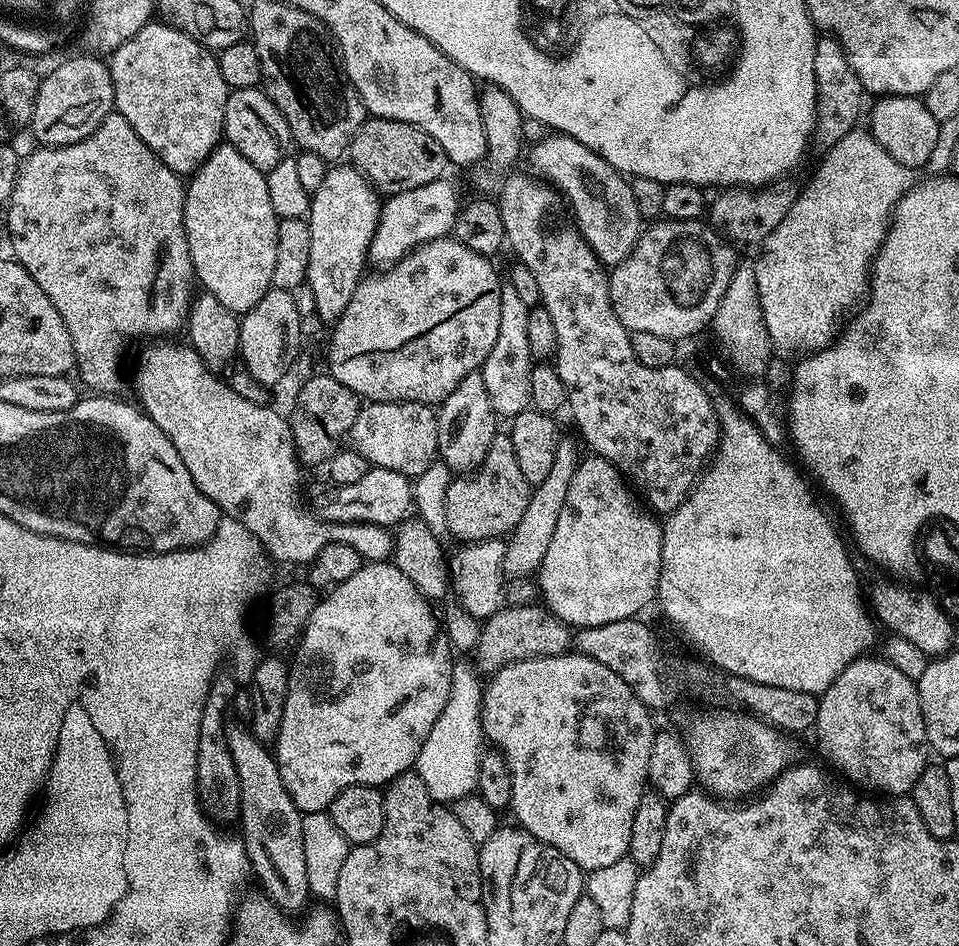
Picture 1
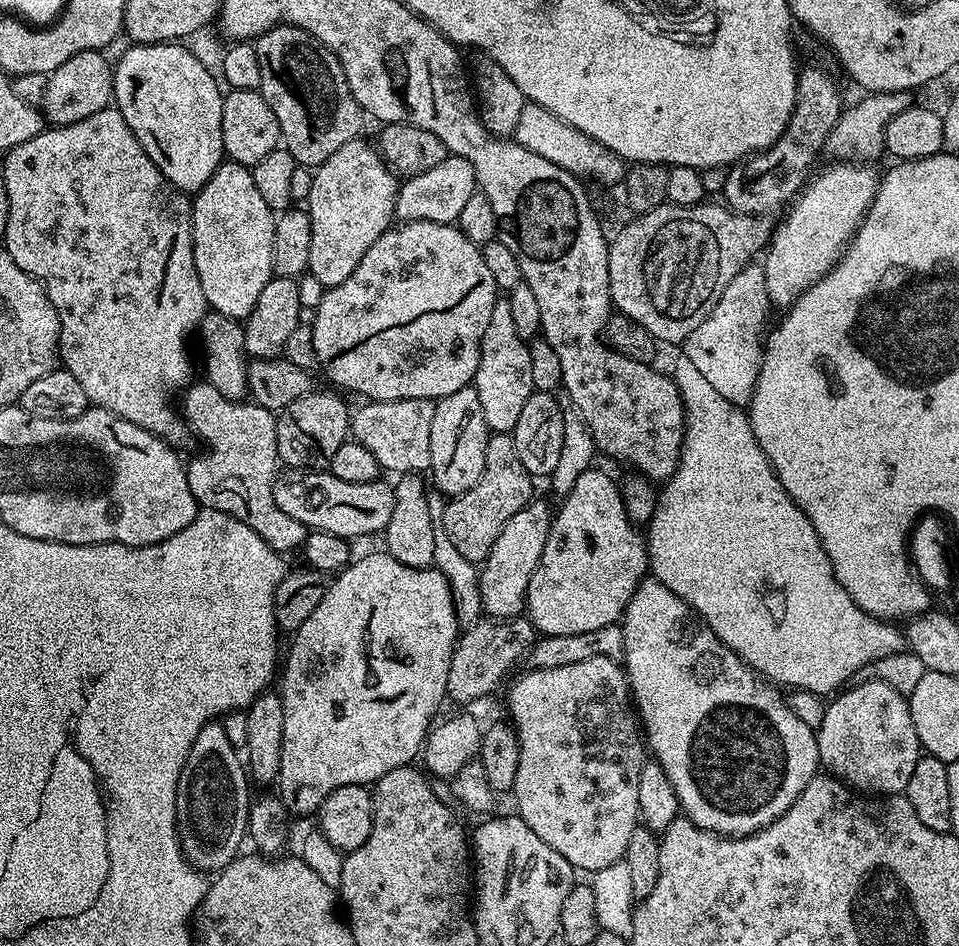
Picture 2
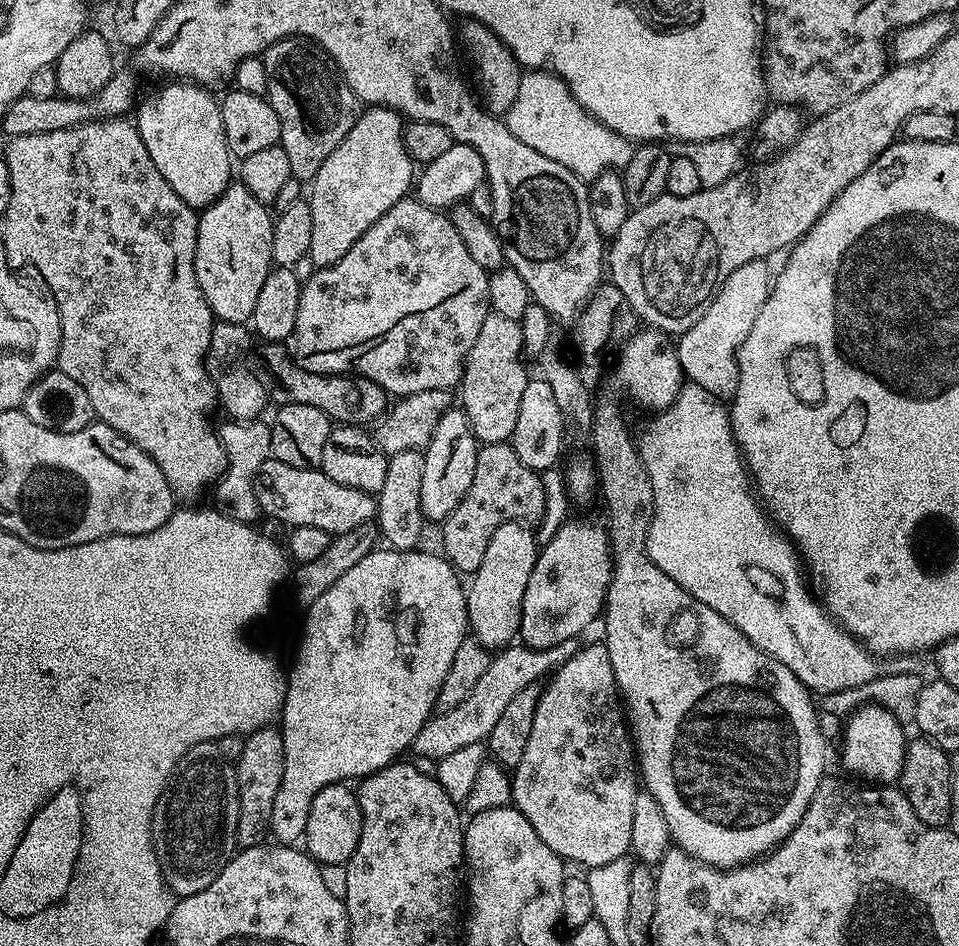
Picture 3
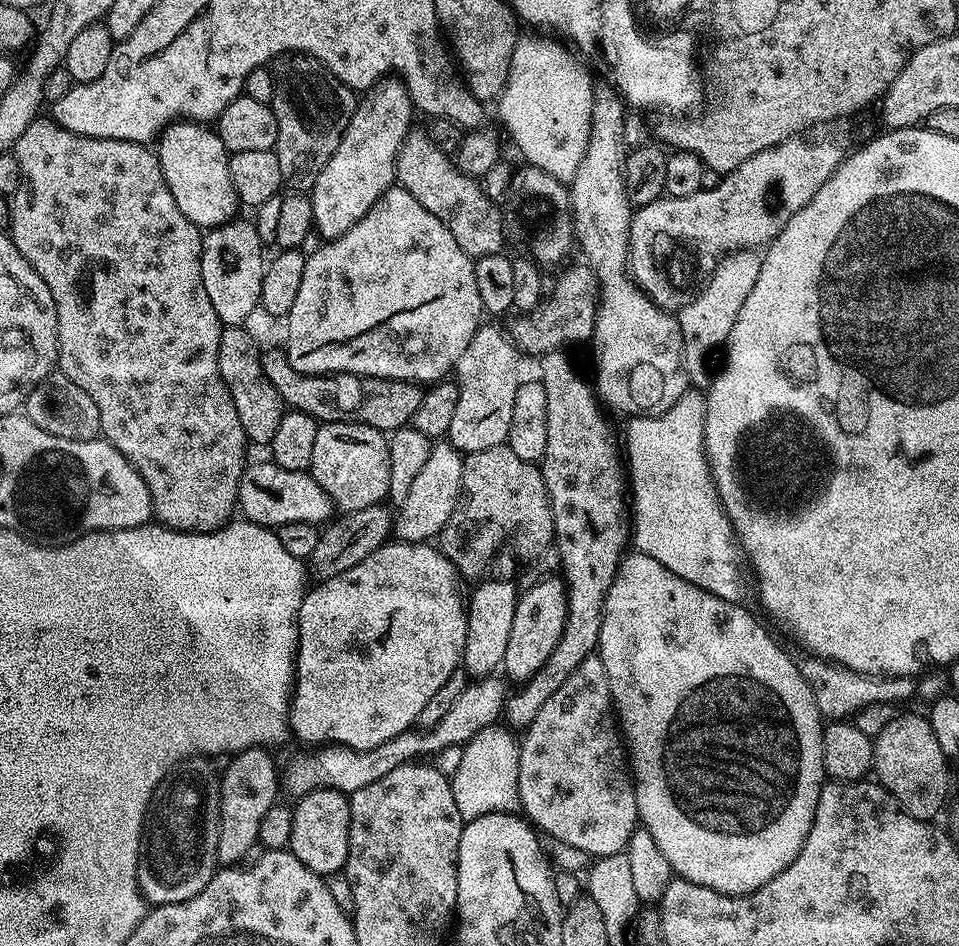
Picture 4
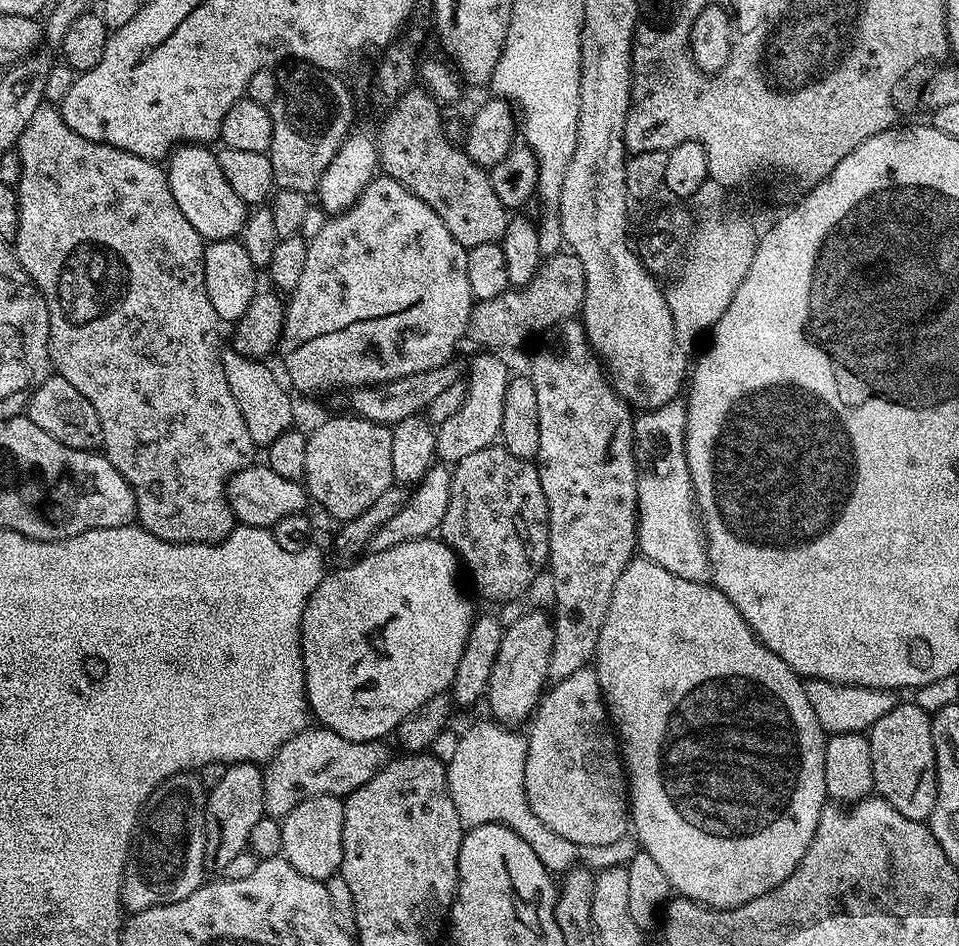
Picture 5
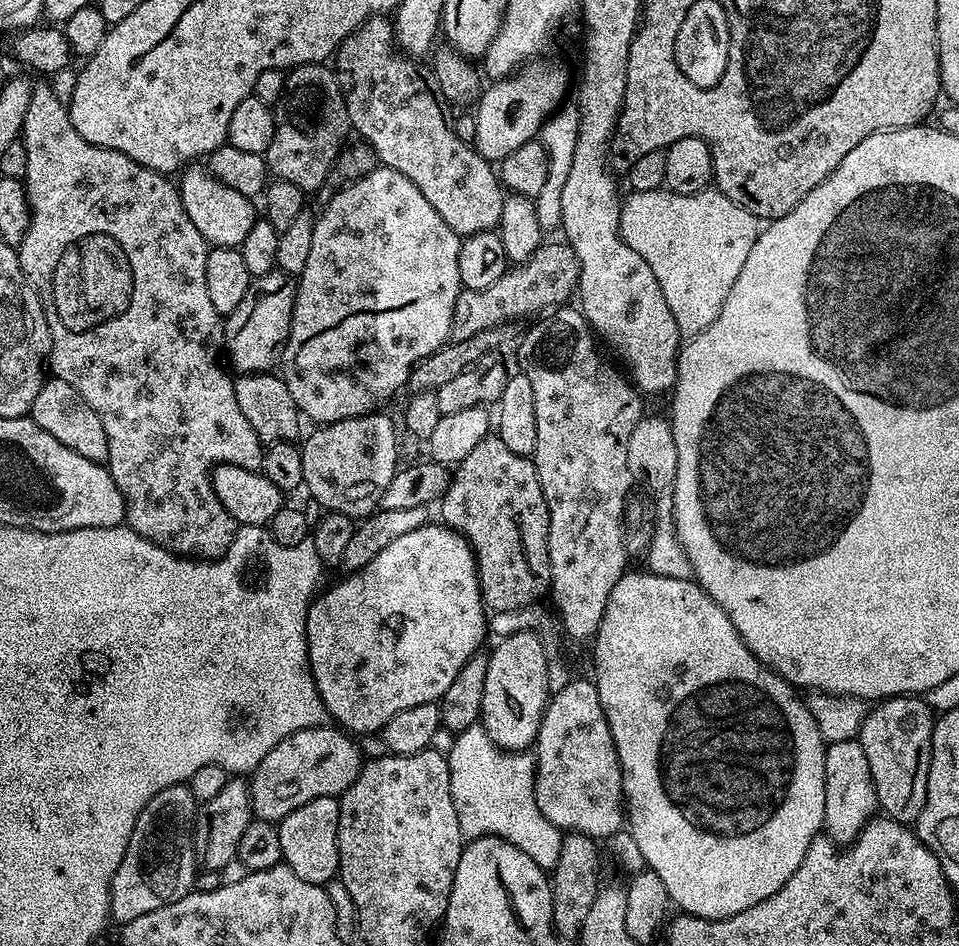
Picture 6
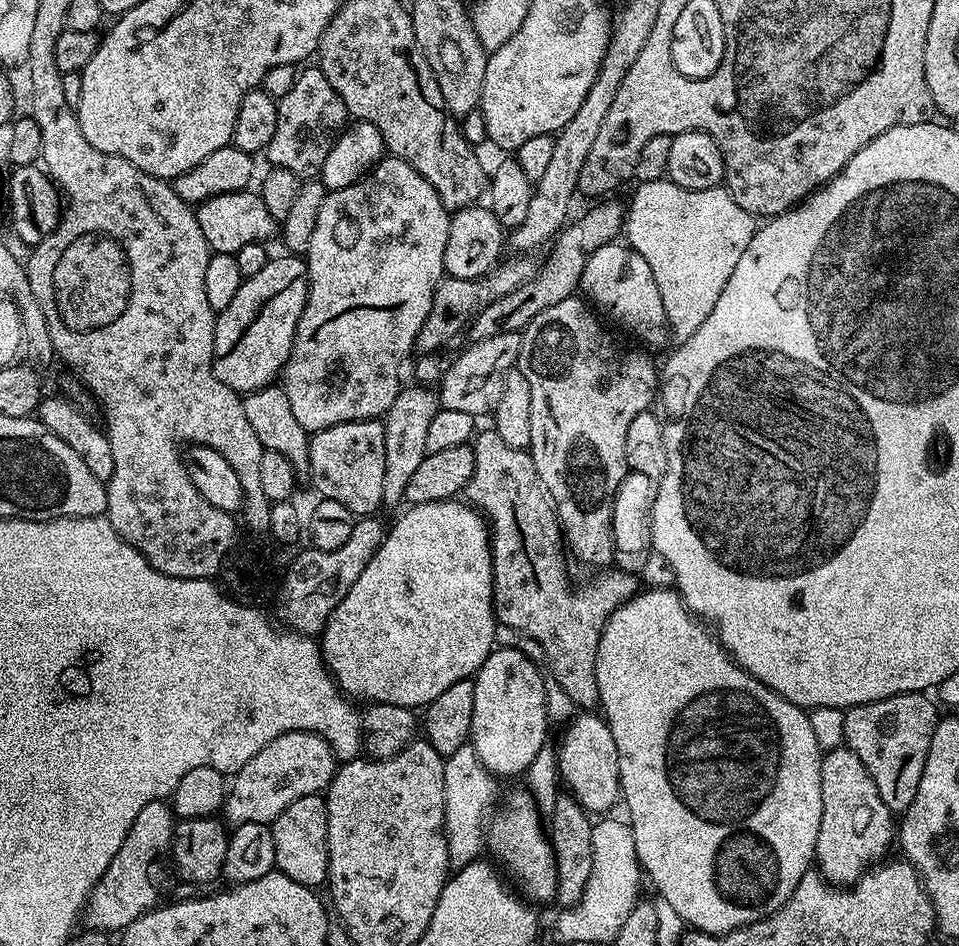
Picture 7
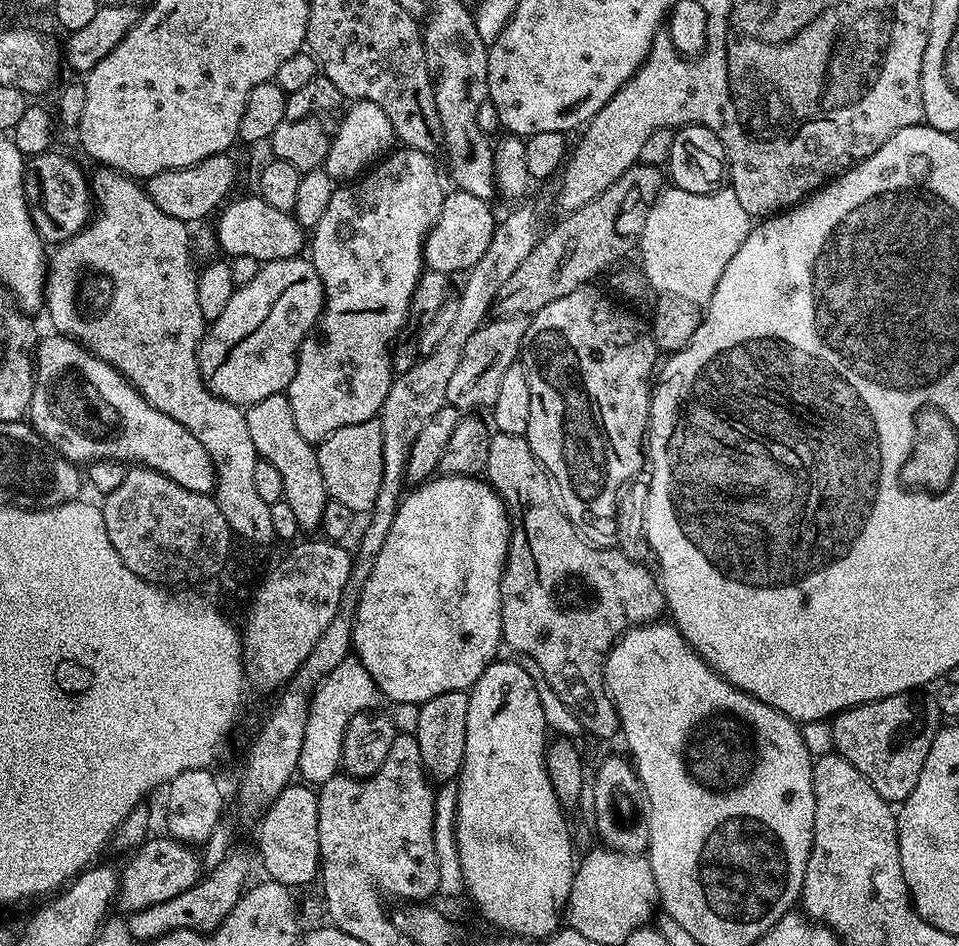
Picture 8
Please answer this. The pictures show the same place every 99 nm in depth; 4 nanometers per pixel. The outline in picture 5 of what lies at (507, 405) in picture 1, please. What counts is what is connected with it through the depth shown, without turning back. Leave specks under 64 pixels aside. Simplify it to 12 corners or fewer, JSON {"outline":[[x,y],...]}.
{"outline":[[488,350],[472,360],[464,401],[435,433],[455,462],[497,443],[510,371]]}

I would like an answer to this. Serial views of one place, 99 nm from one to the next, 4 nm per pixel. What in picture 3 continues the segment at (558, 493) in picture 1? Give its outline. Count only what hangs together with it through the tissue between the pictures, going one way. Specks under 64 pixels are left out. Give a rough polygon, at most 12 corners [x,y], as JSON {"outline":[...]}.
{"outline":[[508,520],[466,588],[471,635],[487,650],[519,637],[536,565],[531,527]]}

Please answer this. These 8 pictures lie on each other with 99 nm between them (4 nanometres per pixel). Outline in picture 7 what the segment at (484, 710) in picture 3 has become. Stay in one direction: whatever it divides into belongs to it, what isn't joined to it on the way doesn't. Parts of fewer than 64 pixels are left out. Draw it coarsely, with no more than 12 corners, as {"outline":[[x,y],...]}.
{"outline":[[287,732],[231,777],[229,825],[271,825],[323,793],[338,761],[316,732]]}

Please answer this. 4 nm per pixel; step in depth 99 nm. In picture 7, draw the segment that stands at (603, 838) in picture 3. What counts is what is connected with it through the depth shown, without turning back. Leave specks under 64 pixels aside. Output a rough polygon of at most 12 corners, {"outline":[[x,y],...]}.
{"outline":[[603,715],[568,720],[558,780],[589,814],[621,799],[618,746]]}

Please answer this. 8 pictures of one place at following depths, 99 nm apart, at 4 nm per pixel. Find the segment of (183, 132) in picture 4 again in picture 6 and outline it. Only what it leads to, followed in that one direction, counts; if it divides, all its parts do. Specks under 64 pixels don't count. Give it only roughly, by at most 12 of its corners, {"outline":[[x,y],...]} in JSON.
{"outline":[[203,167],[178,180],[209,246],[239,248],[257,205]]}

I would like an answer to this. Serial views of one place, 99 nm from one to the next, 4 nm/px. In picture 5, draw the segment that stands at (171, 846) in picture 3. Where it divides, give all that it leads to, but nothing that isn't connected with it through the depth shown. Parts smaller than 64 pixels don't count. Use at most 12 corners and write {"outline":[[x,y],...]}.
{"outline":[[209,789],[152,793],[120,891],[129,913],[205,883]]}

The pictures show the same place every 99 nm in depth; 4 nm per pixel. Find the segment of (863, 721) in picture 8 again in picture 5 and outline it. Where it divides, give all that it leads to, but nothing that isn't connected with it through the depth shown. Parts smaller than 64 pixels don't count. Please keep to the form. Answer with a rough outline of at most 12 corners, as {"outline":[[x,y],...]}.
{"outline":[[897,703],[866,733],[874,792],[927,821],[936,801],[932,717]]}

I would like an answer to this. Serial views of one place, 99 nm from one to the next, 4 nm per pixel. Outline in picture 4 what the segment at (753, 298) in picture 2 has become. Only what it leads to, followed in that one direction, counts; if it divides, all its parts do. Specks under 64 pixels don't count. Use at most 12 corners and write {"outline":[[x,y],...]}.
{"outline":[[725,255],[680,309],[689,385],[712,383],[708,355],[727,345],[758,282],[761,257]]}

